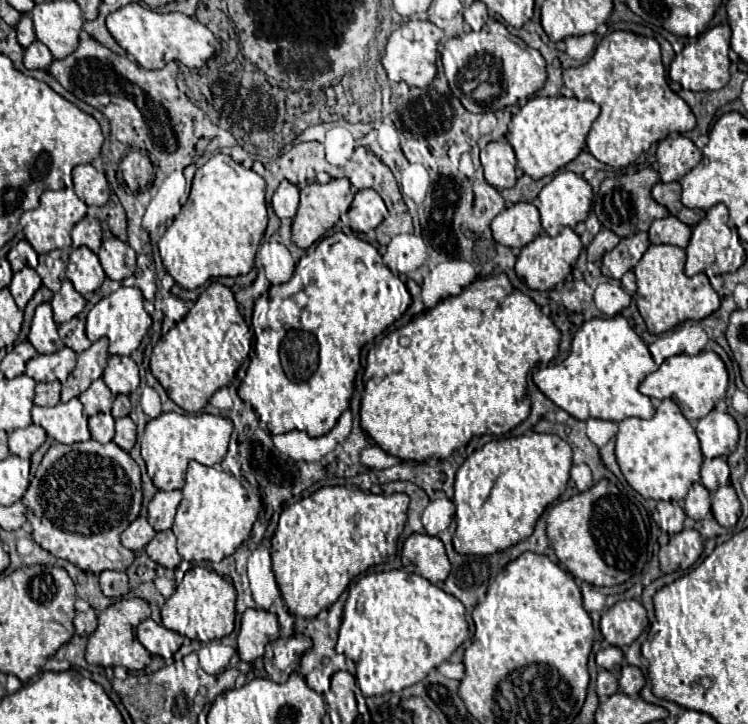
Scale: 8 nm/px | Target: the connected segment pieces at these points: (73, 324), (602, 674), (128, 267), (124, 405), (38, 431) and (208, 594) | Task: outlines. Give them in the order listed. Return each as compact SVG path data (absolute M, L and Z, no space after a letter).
M72 318L70 322L64 322L58 326L58 332L60 332L60 340L64 342L64 346L72 348L74 352L82 352L86 348L90 348L90 340L86 338L86 332L84 332L84 320L80 318Z
M600 670L597 675L596 692L600 698L608 698L618 692L618 680L608 670Z
M118 238L104 240L100 246L100 252L98 252L98 258L100 258L100 264L110 280L120 282L120 280L132 276L136 270L134 250Z
M120 394L116 396L116 402L112 406L112 416L114 418L122 418L122 416L128 416L130 414L130 400L126 394Z
M30 424L28 428L14 430L8 436L8 448L10 454L16 454L20 458L30 458L46 440L46 432L40 426Z
M194 566L184 574L176 592L166 600L162 608L162 624L190 640L210 642L228 636L235 627L236 590L234 586L218 576L214 570Z

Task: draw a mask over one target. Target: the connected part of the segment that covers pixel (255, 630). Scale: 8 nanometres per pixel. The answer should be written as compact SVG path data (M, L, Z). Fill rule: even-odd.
M248 608L242 614L242 626L238 632L238 656L244 662L252 662L264 654L264 646L280 636L276 614Z

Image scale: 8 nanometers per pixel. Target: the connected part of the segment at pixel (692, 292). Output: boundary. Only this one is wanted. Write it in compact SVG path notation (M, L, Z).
M652 244L642 256L642 260L638 262L638 266L634 268L636 284L638 284L634 300L650 334L658 336L686 320L698 322L720 308L720 296L712 290L706 274L696 274L688 278L684 274L684 262L686 262L686 254L682 248L670 244L662 244L662 246Z

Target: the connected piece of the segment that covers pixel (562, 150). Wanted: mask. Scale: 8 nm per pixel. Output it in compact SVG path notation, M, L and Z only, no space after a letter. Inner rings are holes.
M564 96L530 98L512 118L506 132L506 140L512 144L516 152L516 166L534 180L558 172L584 150L586 136L598 114L600 108L590 100L564 98Z

